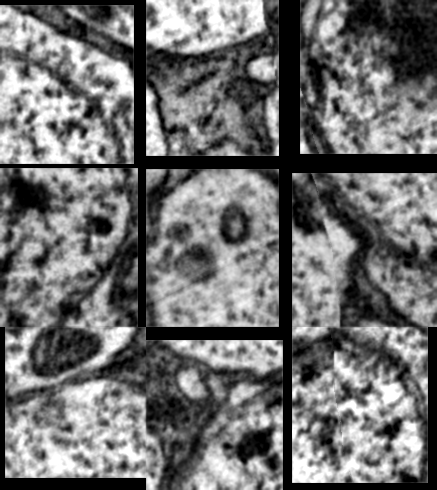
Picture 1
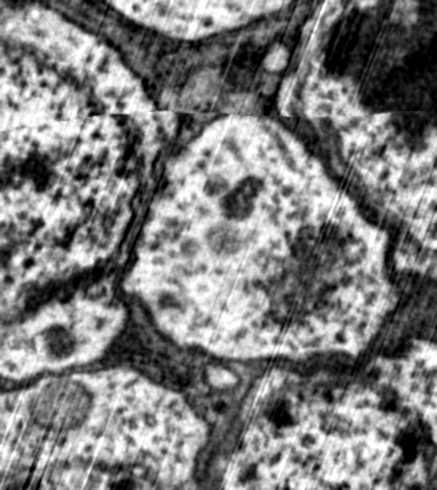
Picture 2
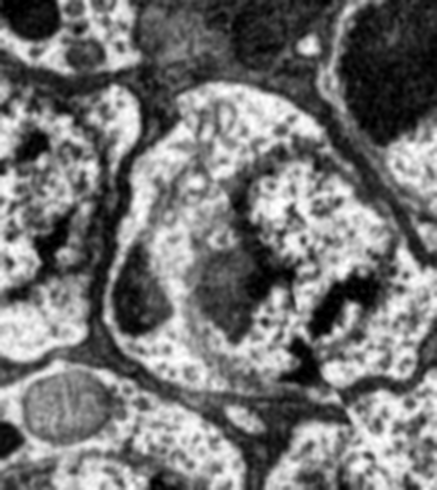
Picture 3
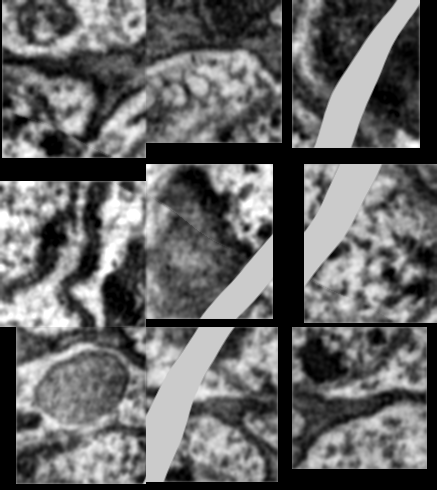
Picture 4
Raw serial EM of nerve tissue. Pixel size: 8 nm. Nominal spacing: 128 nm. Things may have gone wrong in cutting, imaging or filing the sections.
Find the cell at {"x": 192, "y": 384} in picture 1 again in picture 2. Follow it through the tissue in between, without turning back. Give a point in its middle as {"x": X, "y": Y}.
{"x": 219, "y": 377}

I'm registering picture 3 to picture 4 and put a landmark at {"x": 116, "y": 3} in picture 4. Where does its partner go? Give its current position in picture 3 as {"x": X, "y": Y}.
{"x": 135, "y": 13}

